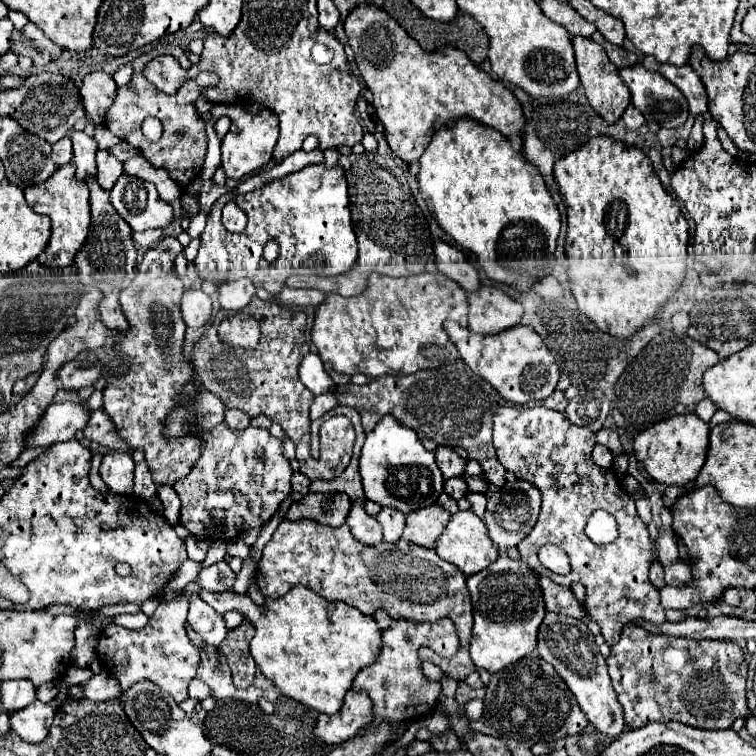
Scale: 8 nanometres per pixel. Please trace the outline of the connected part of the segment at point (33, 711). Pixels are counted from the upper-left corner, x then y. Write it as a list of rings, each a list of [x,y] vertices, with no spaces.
[[[34,701],[32,705],[28,705],[28,709],[22,709],[20,713],[12,713],[10,715],[10,725],[12,731],[22,737],[26,743],[40,743],[46,739],[48,729],[50,729],[50,721],[56,715],[56,701],[44,705],[40,701]]]

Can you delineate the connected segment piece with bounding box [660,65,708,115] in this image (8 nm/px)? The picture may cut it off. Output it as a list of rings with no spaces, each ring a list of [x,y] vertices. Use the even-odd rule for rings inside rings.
[[[660,65],[660,73],[668,77],[668,81],[672,81],[684,93],[692,115],[704,115],[708,111],[706,89],[690,65],[682,65],[682,67]]]

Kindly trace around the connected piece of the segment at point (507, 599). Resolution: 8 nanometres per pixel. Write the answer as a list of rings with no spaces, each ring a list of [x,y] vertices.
[[[502,555],[490,567],[470,575],[466,585],[474,611],[470,657],[478,669],[496,673],[496,669],[504,669],[536,649],[536,635],[546,615],[546,605],[536,571],[528,563]]]

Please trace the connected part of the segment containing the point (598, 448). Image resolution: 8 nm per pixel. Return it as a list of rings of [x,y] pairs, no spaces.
[[[595,445],[592,451],[592,458],[594,462],[602,468],[611,468],[614,462],[614,456],[607,447],[602,445]]]

